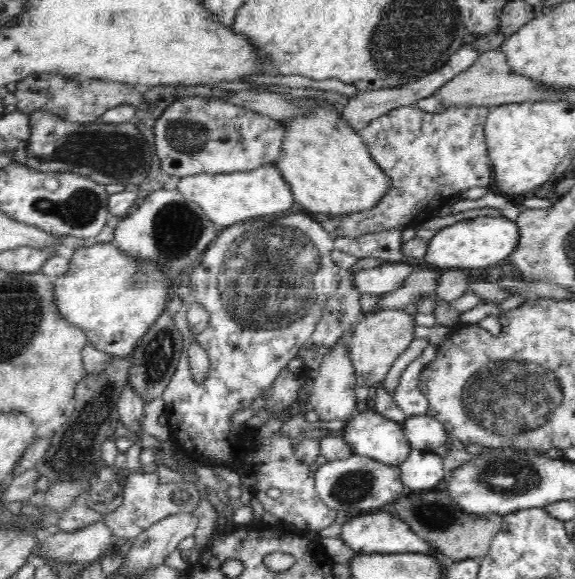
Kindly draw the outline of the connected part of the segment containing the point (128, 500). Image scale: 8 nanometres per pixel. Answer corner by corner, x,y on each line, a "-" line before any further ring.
133,471
125,479
122,486
123,502
119,508
104,515
106,525
112,530
112,534
125,540
136,540
138,535
146,531
148,527
152,527
158,520
164,516
170,515
172,512
192,512
194,509
186,509
181,505
172,502
171,495
183,488
183,482
161,483
157,473
141,474

